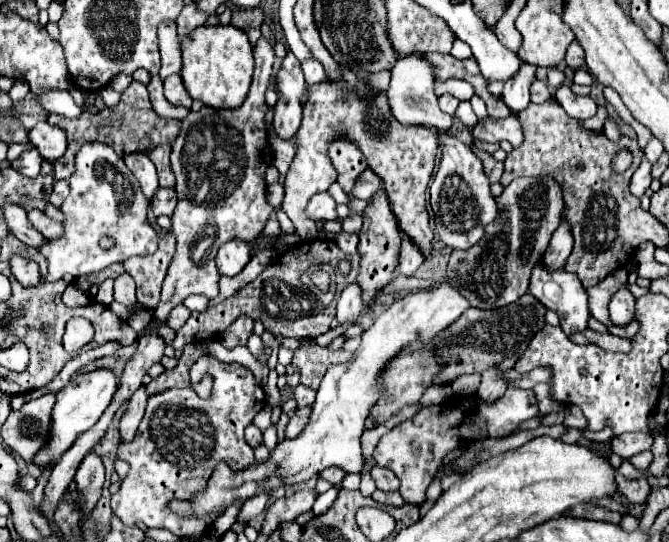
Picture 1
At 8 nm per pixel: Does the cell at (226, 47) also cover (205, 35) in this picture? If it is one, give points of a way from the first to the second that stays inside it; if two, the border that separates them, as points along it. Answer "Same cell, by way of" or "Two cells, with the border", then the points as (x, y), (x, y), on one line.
Same cell, by way of (216, 40)

